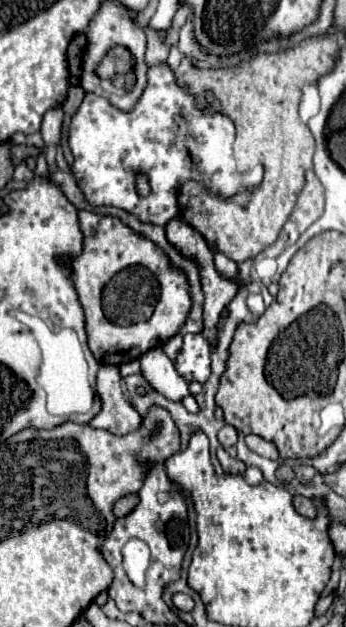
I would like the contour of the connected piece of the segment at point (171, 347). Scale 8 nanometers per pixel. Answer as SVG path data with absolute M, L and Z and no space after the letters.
M181 334L173 336L173 338L163 346L163 352L167 354L169 360L173 360L173 356L177 356L177 352L181 352Z

